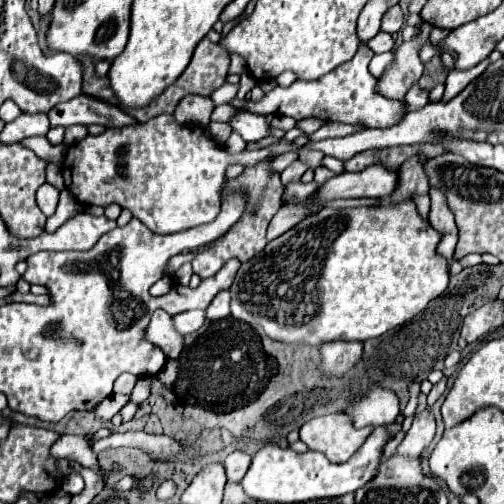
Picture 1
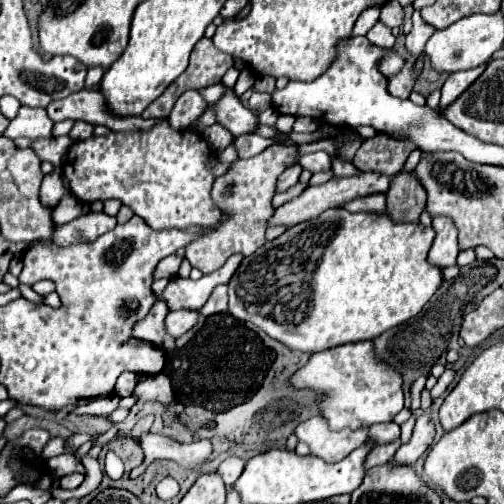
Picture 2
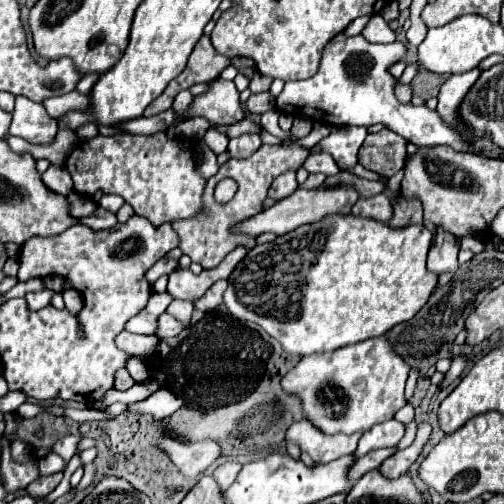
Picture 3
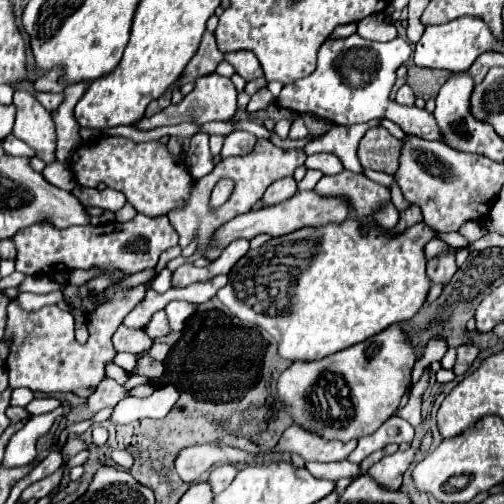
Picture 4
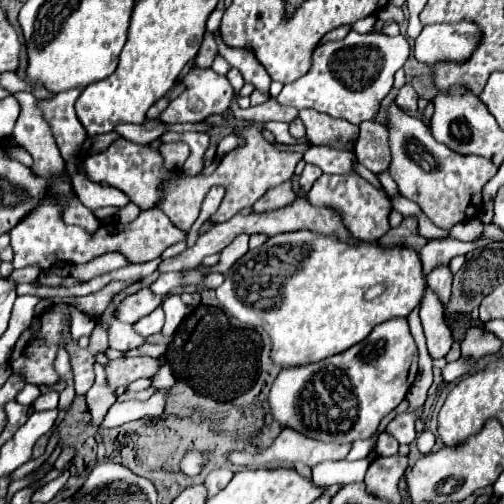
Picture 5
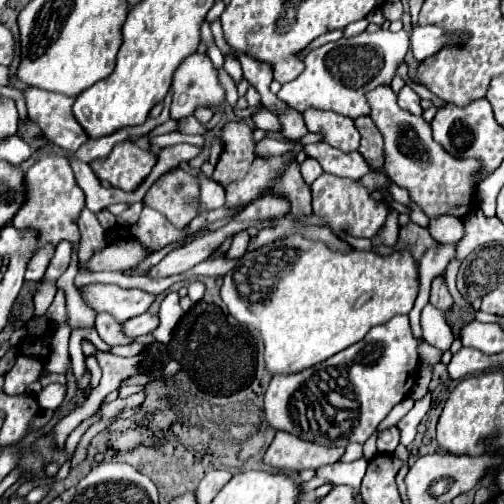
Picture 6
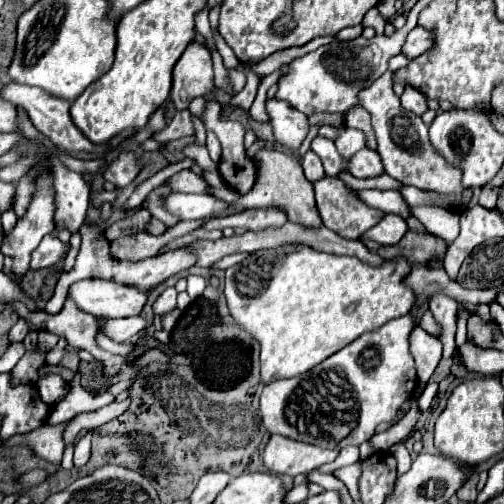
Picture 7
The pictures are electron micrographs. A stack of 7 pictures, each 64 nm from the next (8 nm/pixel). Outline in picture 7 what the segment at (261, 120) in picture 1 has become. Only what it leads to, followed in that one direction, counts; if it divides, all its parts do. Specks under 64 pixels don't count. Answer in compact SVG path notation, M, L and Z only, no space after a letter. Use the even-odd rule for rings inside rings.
M192 42L178 64L174 66L172 80L172 102L176 110L186 110L188 104L198 96L208 96L214 92L214 72L210 52Z

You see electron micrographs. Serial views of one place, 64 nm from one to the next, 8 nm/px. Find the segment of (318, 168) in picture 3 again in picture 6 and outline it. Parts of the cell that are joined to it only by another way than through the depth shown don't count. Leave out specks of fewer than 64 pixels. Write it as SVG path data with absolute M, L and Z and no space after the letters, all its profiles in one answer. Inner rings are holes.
M326 142L306 144L304 152L306 152L308 158L318 160L320 166L324 168L324 172L328 172L328 174L360 180L364 174L372 172L370 166L366 164L366 160L360 156L360 152L340 152L340 150L332 148L332 146L328 146Z

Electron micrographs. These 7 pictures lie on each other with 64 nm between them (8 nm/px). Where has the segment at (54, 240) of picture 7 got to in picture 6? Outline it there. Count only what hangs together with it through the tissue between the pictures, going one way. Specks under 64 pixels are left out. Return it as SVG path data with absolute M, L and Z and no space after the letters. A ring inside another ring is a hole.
M48 246L44 252L38 252L36 256L32 256L32 258L30 258L30 264L28 264L28 268L26 268L24 278L26 278L28 282L38 282L38 280L44 276L46 266L48 266L48 262L52 260L52 256L54 256L54 250L52 250L50 246Z

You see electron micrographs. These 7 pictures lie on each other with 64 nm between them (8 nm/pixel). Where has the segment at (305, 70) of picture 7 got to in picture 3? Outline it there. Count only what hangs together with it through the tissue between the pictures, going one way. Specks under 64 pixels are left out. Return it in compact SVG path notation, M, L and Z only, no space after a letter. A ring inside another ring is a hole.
M336 36L336 40L332 40L326 48L324 48L324 56L320 62L320 70L316 76L308 78L308 80L298 80L298 82L286 82L284 90L276 96L276 108L284 114L292 114L292 116L307 117L316 120L316 122L324 122L330 126L372 126L372 124L382 124L388 130L400 134L402 138L406 138L408 142L416 144L416 146L426 146L426 148L434 148L434 146L452 146L456 152L468 152L468 154L478 154L484 158L496 158L492 156L492 152L488 150L480 150L476 148L464 134L460 134L458 130L454 130L450 124L444 124L444 120L440 120L440 114L436 110L430 110L426 104L422 106L414 106L414 104L400 104L394 96L394 84L396 78L390 76L388 68L398 62L402 58L402 54L406 52L404 44L400 42L392 42L392 44L372 44L368 42L364 36Z

